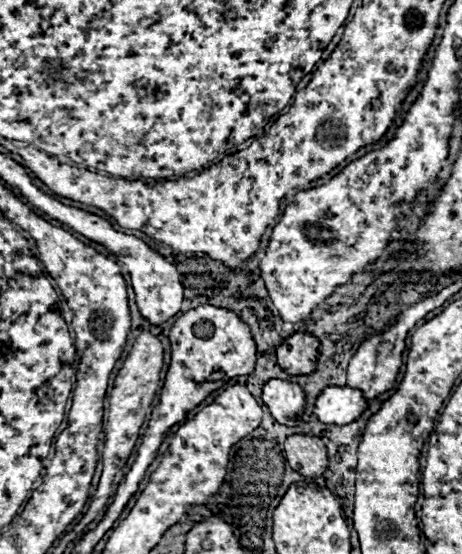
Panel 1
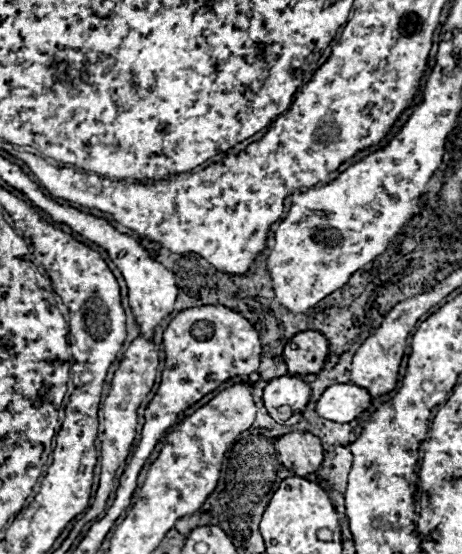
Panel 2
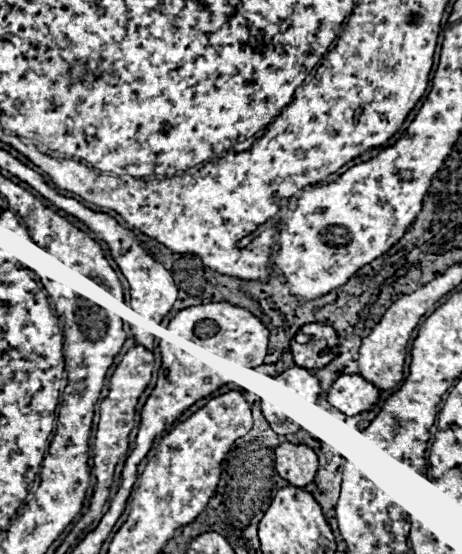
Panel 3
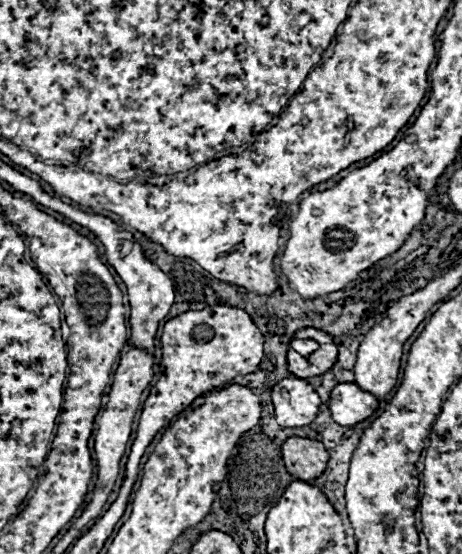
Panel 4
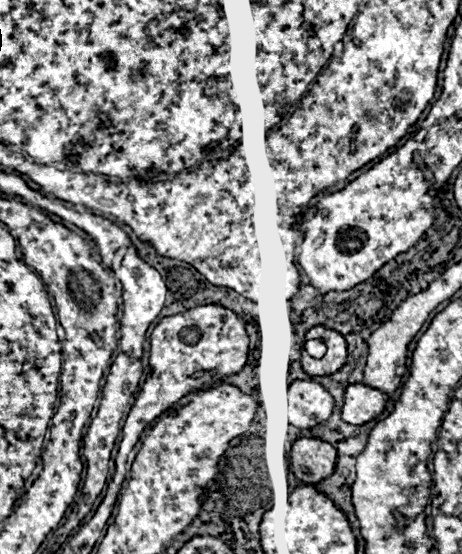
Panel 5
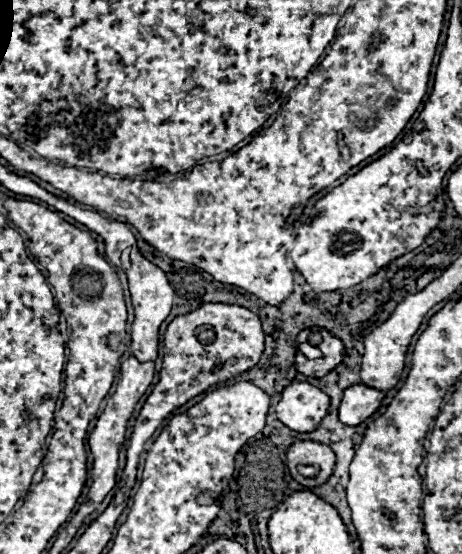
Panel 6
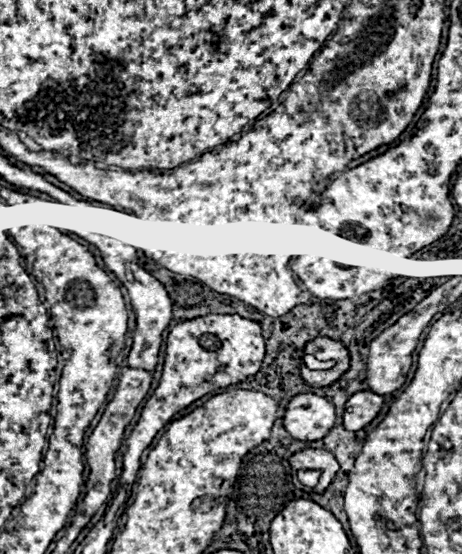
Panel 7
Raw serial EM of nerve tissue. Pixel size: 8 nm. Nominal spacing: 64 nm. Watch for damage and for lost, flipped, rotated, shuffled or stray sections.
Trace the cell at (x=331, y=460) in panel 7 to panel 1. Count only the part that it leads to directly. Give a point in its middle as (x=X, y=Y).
(x=307, y=455)

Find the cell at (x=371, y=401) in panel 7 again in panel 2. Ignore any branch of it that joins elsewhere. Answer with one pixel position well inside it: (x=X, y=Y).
(x=343, y=403)

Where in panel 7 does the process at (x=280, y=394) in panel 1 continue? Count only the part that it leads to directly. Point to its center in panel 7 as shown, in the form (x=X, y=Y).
(x=308, y=418)

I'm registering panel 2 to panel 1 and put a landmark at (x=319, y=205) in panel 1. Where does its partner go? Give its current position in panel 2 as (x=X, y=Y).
(x=317, y=204)

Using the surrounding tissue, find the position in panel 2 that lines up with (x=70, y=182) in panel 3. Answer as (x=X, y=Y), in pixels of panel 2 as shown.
(x=66, y=188)

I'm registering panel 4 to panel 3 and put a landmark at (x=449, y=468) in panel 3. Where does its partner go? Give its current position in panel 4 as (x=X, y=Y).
(x=440, y=481)

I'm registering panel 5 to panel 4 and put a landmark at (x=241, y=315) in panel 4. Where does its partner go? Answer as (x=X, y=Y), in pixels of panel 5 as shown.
(x=228, y=316)

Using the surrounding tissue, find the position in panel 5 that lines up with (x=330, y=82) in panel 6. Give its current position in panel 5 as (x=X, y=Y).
(x=340, y=81)

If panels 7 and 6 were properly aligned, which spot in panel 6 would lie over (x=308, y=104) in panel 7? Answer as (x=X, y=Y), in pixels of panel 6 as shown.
(x=305, y=117)

